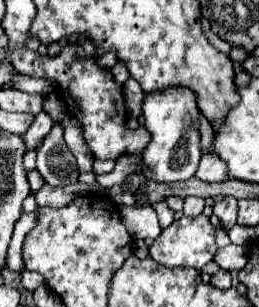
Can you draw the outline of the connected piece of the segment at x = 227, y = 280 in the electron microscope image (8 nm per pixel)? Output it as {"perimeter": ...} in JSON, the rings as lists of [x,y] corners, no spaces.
{"perimeter":[[[218,270],[216,274],[212,274],[212,278],[210,278],[210,284],[212,284],[214,288],[228,290],[228,288],[232,286],[232,278],[230,278],[230,274],[228,274],[226,270]]]}

